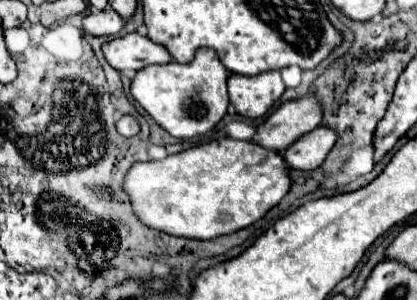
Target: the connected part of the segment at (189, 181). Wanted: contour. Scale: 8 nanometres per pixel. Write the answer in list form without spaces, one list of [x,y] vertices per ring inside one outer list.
[[[222,137],[204,145],[190,147],[180,153],[168,155],[162,161],[134,163],[130,167],[130,173],[126,173],[122,189],[130,197],[134,215],[144,225],[174,237],[214,239],[214,237],[244,229],[256,223],[260,217],[264,217],[288,193],[290,177],[288,177],[288,167],[280,153],[268,151],[260,145],[254,145],[252,141],[236,141],[230,137]]]

